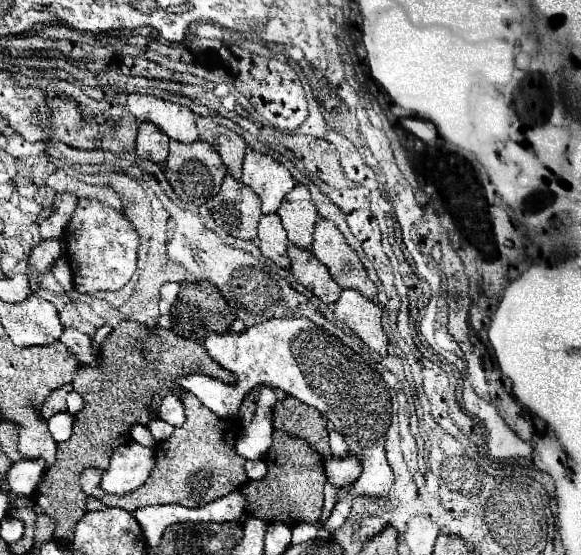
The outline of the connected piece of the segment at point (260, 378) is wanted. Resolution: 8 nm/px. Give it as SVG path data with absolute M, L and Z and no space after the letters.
M269 319L243 333L213 333L205 339L205 349L223 369L235 375L231 401L209 403L215 415L221 419L233 419L237 417L243 397L253 387L279 387L327 417L333 429L345 437L349 453L361 459L363 471L351 485L349 493L335 503L331 517L325 521L327 531L335 531L343 525L350 513L353 497L377 499L389 493L395 481L383 447L385 433L389 429L389 387L357 353L333 353L333 347L325 347L325 341L315 341L315 325L311 325L309 319Z

